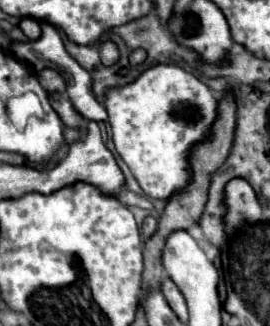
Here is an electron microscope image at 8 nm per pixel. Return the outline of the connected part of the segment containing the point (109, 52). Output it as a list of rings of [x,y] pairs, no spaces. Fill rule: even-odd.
[[[103,43],[101,45],[101,61],[103,61],[103,65],[111,65],[111,63],[115,63],[119,59],[119,51],[117,51],[117,47],[113,45],[113,43]]]

